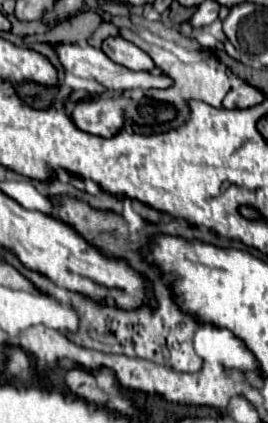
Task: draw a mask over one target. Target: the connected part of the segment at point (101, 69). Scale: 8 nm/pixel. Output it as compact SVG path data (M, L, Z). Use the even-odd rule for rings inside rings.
M61 43L57 47L57 53L59 53L59 59L61 59L63 67L65 67L66 85L78 86L79 84L81 86L83 82L86 82L86 79L91 79L111 91L136 89L136 91L139 91L140 100L135 101L143 100L145 93L150 89L167 89L167 87L171 87L171 79L167 75L155 77L155 75L151 75L147 71L131 71L127 67L121 67L121 65L113 63L101 49L95 49L91 45L63 45Z

